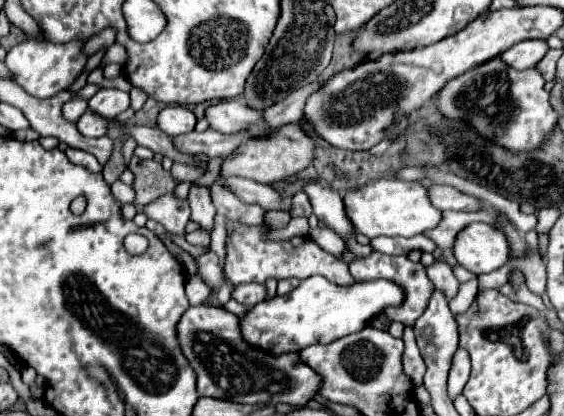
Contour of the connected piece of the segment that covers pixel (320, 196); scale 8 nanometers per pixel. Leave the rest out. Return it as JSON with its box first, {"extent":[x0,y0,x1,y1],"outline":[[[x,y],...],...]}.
{"extent":[303,181,353,239],"outline":[[[315,181],[305,183],[303,191],[309,197],[313,213],[319,217],[321,223],[335,229],[343,239],[353,233],[353,225],[349,223],[349,217],[343,207],[343,197],[337,191],[333,191],[331,187],[323,187]]]}

